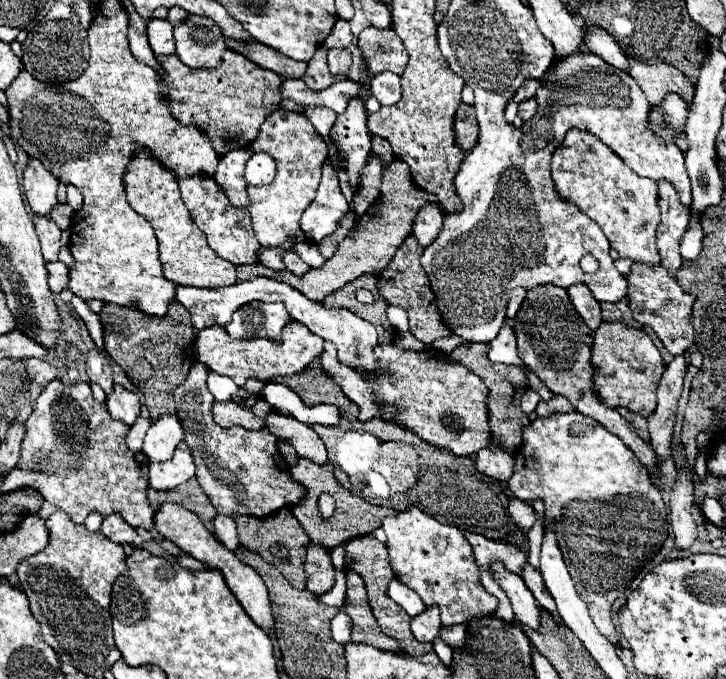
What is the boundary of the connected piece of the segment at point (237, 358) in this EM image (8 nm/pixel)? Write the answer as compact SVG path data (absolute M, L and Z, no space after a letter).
M297 320L287 322L283 328L283 338L281 342L273 342L267 338L257 338L257 340L237 340L231 338L225 330L225 326L215 324L213 330L201 330L195 342L195 356L199 362L203 362L207 368L221 376L229 376L235 380L239 388L243 388L247 378L257 378L263 382L269 382L279 376L289 376L305 370L307 364L311 364L315 358L321 356L323 352L323 338L313 334L305 324L299 324Z

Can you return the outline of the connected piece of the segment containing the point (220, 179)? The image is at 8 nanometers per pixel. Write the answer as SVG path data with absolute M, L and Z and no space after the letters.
M239 148L239 150L227 152L219 160L215 180L217 180L217 184L221 184L221 188L225 190L225 194L229 196L233 206L241 206L241 208L249 206L243 170L245 170L245 162L249 160L251 154L253 154L251 148Z

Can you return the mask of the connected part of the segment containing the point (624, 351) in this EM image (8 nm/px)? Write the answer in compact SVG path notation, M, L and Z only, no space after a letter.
M603 322L593 340L593 388L605 406L625 406L641 416L649 416L657 406L657 386L665 372L665 364L647 332L625 326L621 322Z

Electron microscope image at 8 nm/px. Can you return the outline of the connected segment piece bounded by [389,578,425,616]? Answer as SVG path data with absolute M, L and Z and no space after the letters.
M393 578L391 584L389 584L389 596L391 596L401 608L405 608L411 616L417 616L421 610L425 610L423 600L421 600L411 588L407 588L403 582L399 582L397 578Z

